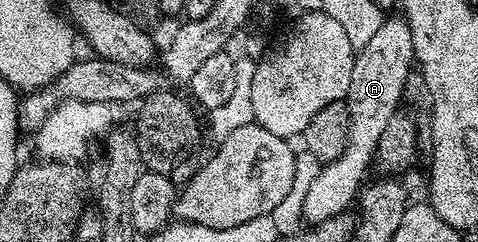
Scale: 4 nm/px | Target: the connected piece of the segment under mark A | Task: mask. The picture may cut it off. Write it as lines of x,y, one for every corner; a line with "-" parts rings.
397,17
391,18
390,21
389,18
382,20
379,31
375,31
375,36
367,42
367,47
356,50
347,98
347,147
343,147
343,155
339,155
339,159
322,164
318,168
315,183
311,183
307,199
303,199
303,218
306,222
316,223
331,219
346,212
352,206
349,205
352,201
354,204
366,180
365,172
374,164
373,156
379,147
379,135
383,135
391,115
399,111
400,105
397,104
405,93
409,68
414,68
415,58
409,22

